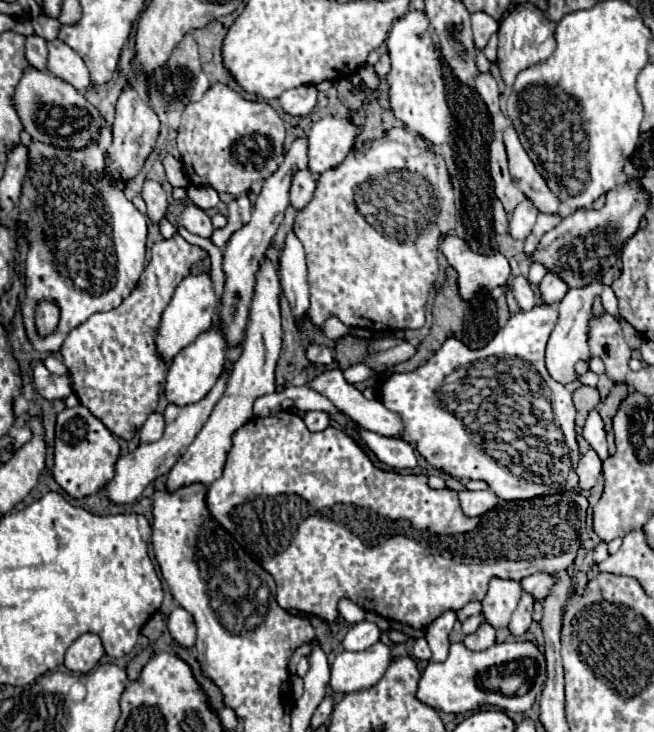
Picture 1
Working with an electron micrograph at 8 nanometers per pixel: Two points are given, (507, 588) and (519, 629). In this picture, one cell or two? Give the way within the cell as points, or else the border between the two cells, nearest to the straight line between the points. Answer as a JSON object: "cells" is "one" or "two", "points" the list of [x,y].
{"cells":"two","points":[[508,627],[513,611],[515,611],[515,609],[517,608],[517,605],[519,604],[519,601],[521,600],[522,594],[524,592]]}

